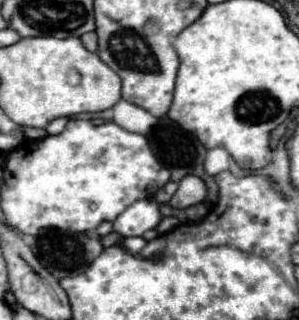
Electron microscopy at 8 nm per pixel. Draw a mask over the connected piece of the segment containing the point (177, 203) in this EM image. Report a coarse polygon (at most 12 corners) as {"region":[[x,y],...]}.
{"region":[[184,176],[170,206],[188,208],[206,198],[198,176]]}

